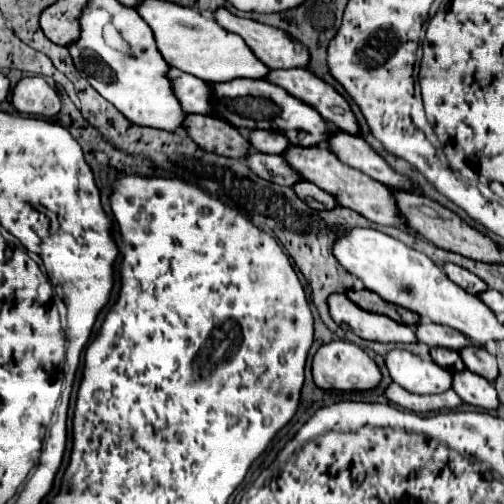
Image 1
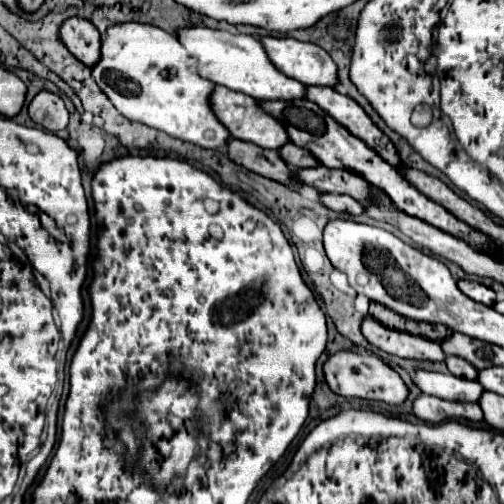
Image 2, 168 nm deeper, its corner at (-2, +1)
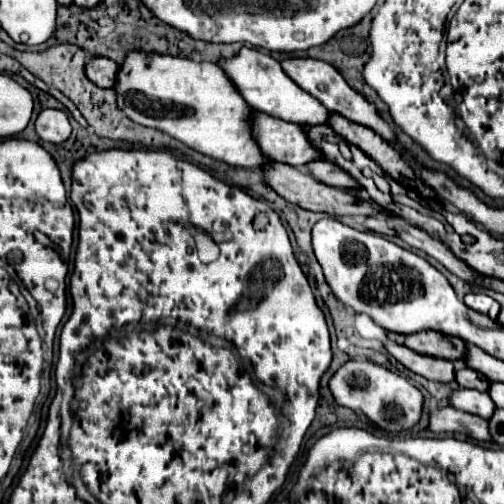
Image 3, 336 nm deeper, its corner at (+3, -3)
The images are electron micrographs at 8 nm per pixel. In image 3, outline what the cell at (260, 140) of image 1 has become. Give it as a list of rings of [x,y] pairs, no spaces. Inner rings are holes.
[[[315,159],[309,161],[309,175],[319,179],[325,185],[333,185],[333,187],[357,187],[357,183],[353,183],[353,179],[349,179],[349,175],[345,175],[345,171],[341,171],[339,167],[333,167],[333,163],[325,161],[325,159]]]

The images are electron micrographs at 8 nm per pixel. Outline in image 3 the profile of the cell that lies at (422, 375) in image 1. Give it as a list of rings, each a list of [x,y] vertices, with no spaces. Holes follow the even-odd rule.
[[[459,387],[451,393],[449,403],[455,409],[479,415],[483,419],[489,419],[489,415],[493,415],[493,411],[495,411],[495,403],[489,399],[487,393],[473,391],[473,389],[463,389],[463,387]]]

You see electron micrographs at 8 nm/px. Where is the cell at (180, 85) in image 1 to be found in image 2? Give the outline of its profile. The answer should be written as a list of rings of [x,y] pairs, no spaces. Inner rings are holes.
[[[216,87],[210,97],[210,103],[216,111],[216,117],[222,121],[222,125],[228,127],[228,131],[234,139],[248,141],[248,143],[260,145],[264,149],[274,149],[274,151],[278,151],[282,145],[290,143],[290,137],[286,135],[286,129],[282,127],[282,123],[278,123],[278,119],[266,115],[266,111],[262,111],[258,101],[252,97],[238,93],[238,91],[230,91],[226,87]]]

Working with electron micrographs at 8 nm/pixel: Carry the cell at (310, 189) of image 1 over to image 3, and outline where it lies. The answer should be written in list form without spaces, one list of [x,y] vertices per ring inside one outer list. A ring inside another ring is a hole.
[[[367,217],[363,225],[365,225],[365,229],[375,231],[375,233],[381,233],[381,235],[389,235],[389,237],[395,235],[395,231],[387,225],[387,221],[383,217]]]

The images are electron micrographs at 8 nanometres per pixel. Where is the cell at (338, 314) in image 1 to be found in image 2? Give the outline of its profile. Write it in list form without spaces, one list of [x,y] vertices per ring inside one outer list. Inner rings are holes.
[[[370,317],[364,319],[362,333],[374,347],[378,347],[390,355],[396,355],[396,357],[416,359],[416,361],[444,361],[446,359],[446,355],[438,343],[434,343],[430,339],[406,335],[400,331],[390,331],[390,329],[382,327],[382,323],[378,323],[376,319],[370,319]]]

